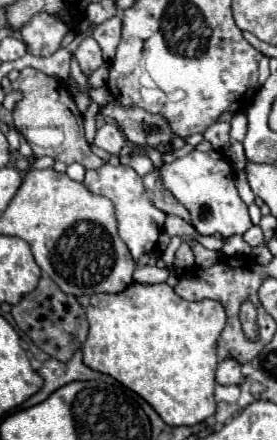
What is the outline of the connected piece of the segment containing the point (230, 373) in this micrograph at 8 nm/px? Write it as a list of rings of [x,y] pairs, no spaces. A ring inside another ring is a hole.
[[[225,358],[223,362],[219,362],[215,376],[217,376],[219,384],[239,384],[243,380],[241,364],[233,358]]]

